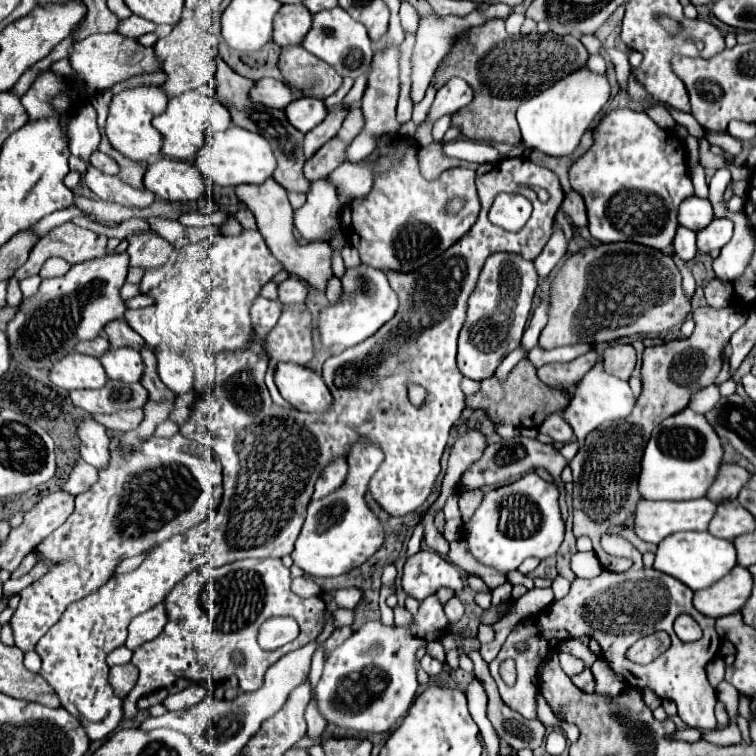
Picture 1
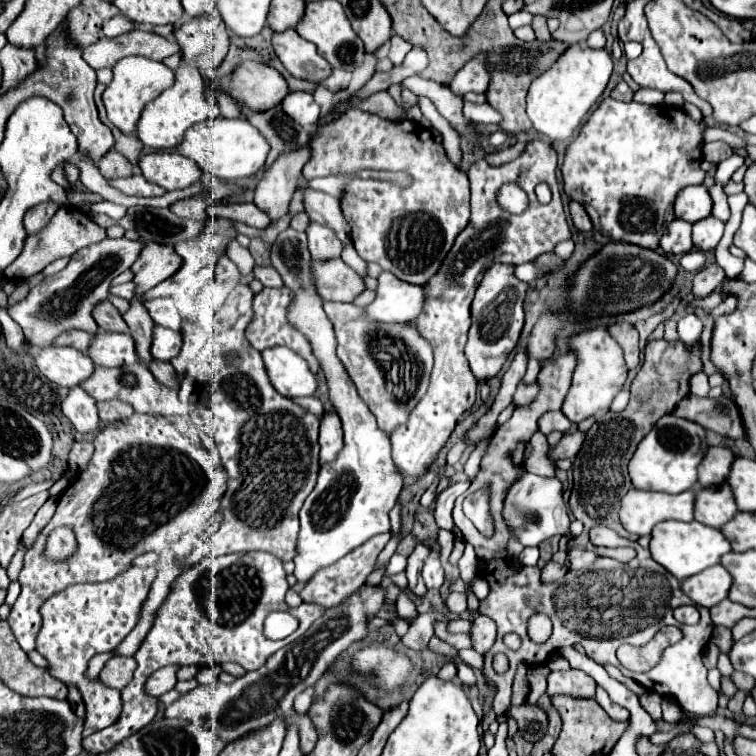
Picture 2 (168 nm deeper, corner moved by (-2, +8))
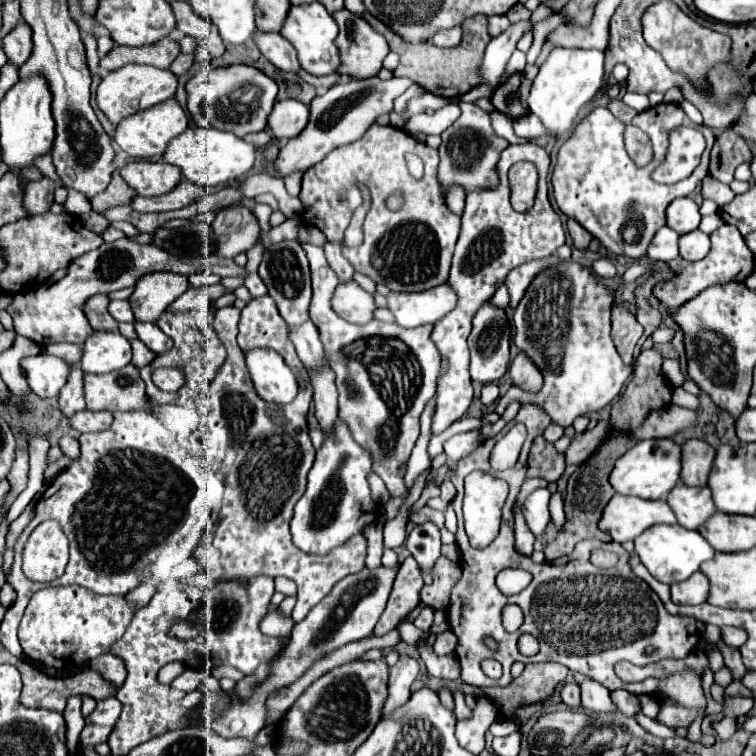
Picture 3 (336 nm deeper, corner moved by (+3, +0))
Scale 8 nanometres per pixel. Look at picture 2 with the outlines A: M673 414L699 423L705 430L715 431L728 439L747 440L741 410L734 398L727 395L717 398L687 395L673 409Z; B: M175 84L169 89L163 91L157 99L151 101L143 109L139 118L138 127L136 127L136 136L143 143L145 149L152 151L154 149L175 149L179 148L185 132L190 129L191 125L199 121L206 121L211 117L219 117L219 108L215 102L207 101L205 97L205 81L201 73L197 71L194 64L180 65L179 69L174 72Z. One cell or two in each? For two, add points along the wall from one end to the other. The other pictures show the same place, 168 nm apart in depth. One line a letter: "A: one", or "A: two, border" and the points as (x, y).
A: one
B: one

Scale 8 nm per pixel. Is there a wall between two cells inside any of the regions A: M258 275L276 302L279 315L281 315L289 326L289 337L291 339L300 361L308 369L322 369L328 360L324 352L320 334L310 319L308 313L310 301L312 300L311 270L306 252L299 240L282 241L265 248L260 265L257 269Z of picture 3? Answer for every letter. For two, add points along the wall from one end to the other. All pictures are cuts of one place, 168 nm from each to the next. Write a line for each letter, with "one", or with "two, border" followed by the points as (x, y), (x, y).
A: one

